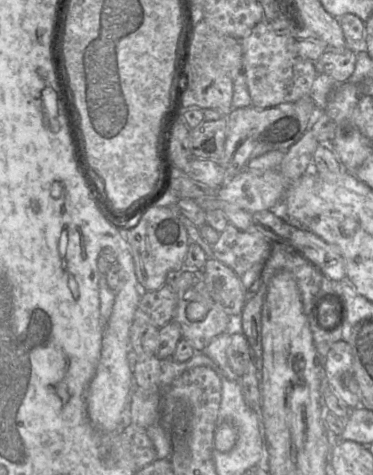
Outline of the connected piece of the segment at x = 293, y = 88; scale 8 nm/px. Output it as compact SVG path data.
M264 20L256 24L248 35L240 39L242 73L246 79L251 106L265 109L296 102L310 95L317 72L314 62L302 59L296 54L296 40L300 39L276 32Z

